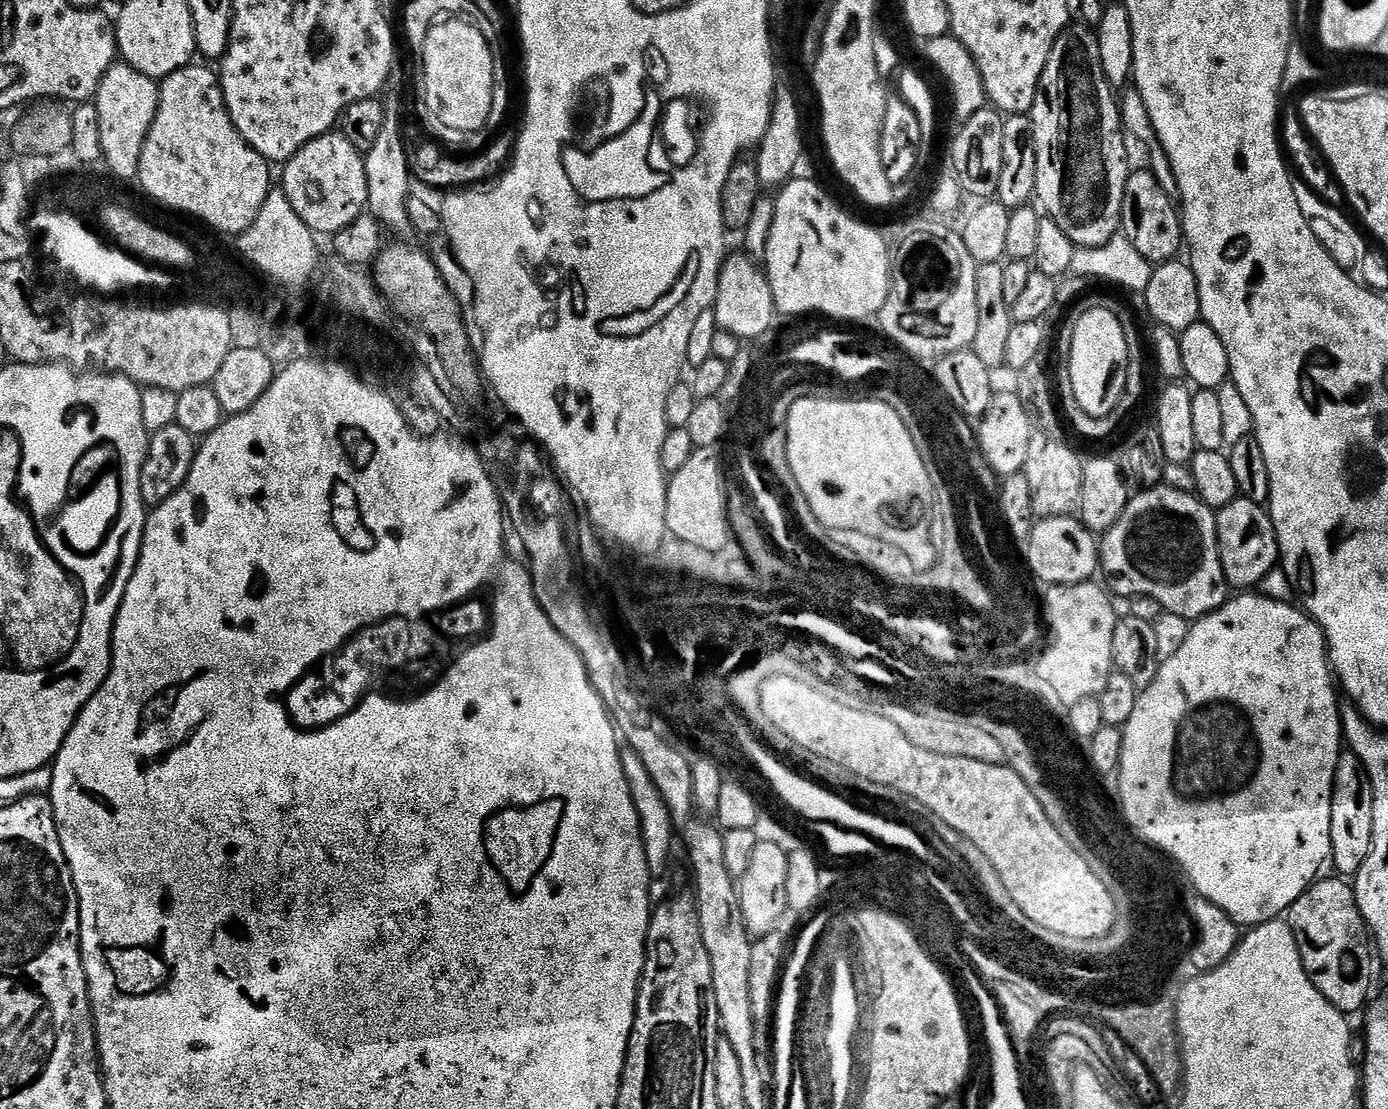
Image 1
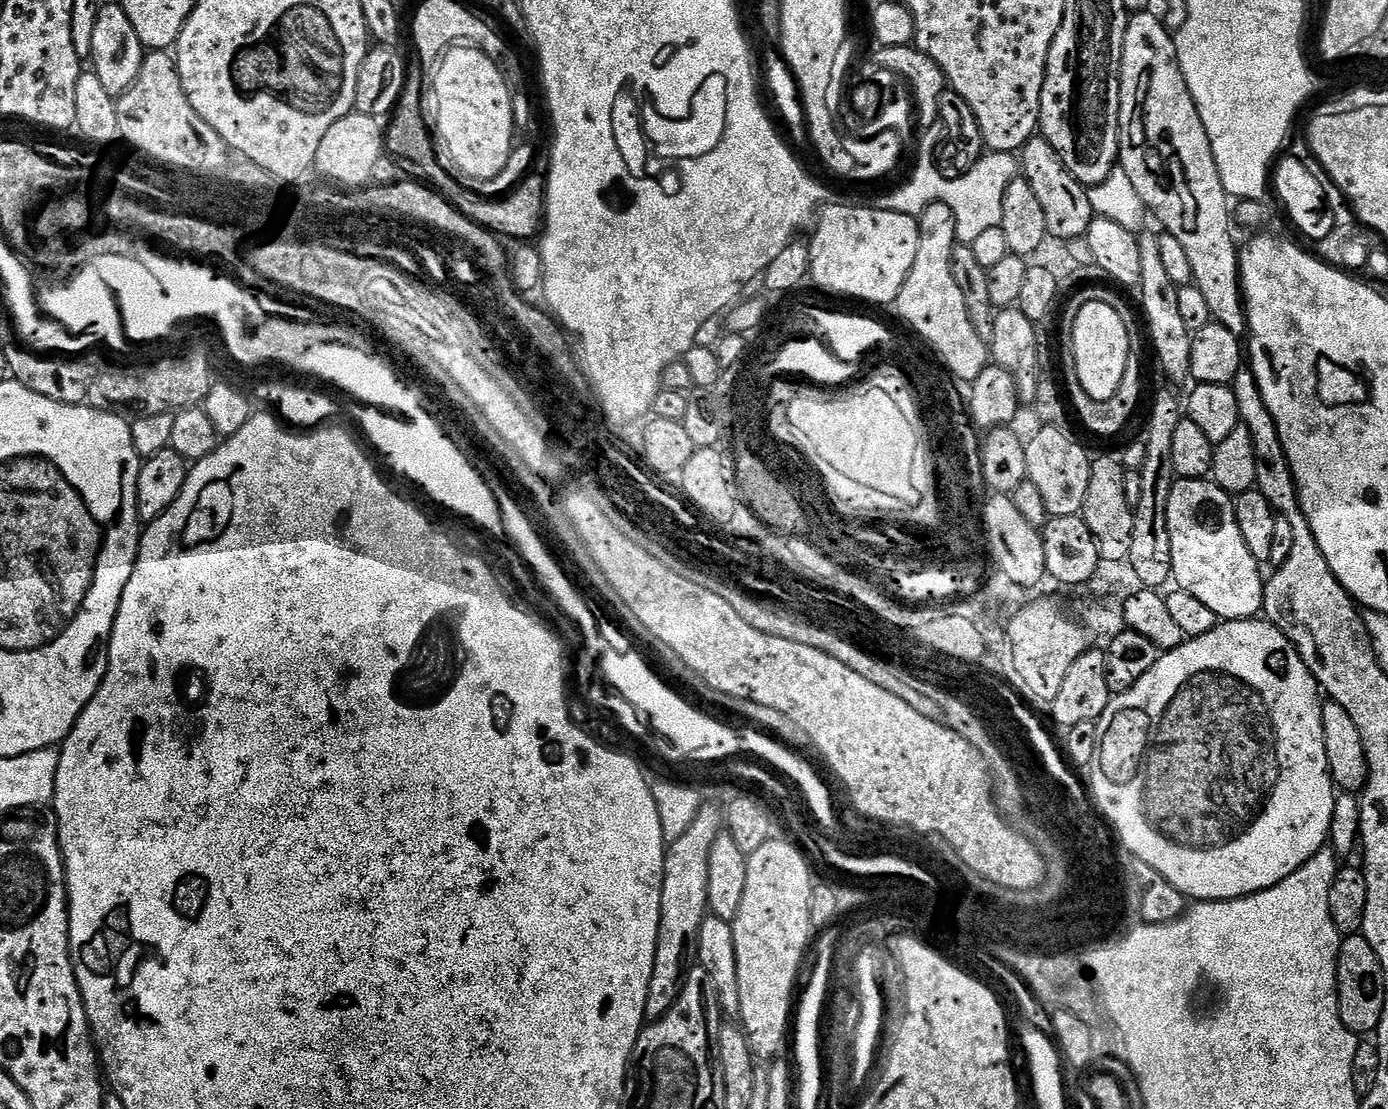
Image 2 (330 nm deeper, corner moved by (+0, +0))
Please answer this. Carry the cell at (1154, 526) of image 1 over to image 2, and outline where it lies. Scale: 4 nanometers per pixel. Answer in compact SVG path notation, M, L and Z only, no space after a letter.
M1177 479L1170 490L1170 502L1166 506L1166 518L1170 526L1170 554L1172 555L1172 580L1179 591L1194 594L1198 602L1210 606L1221 621L1250 620L1261 615L1264 607L1265 573L1260 573L1261 561L1250 554L1238 530L1236 501L1223 492L1211 479Z

